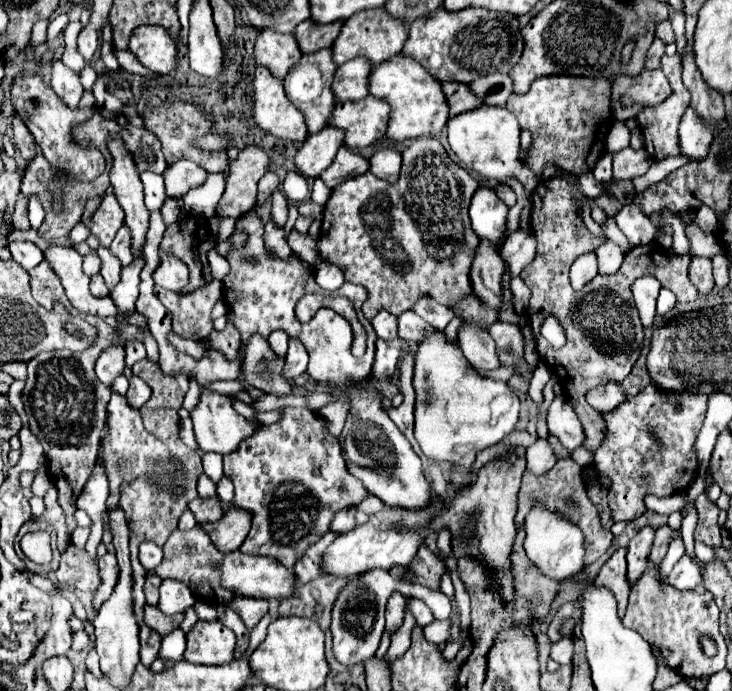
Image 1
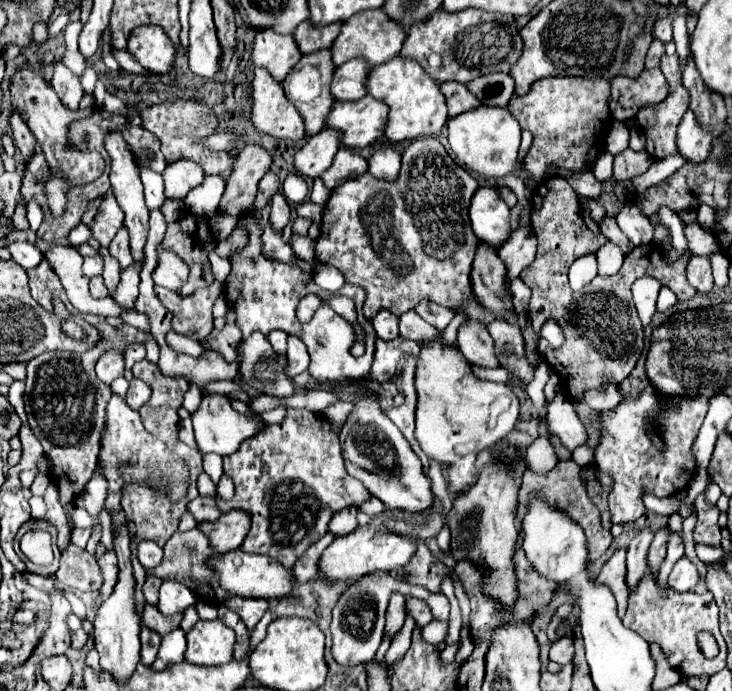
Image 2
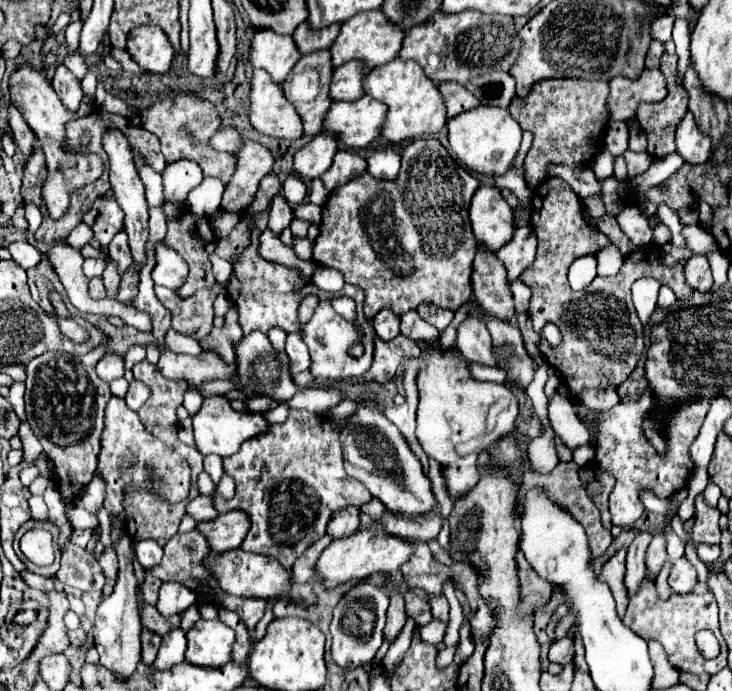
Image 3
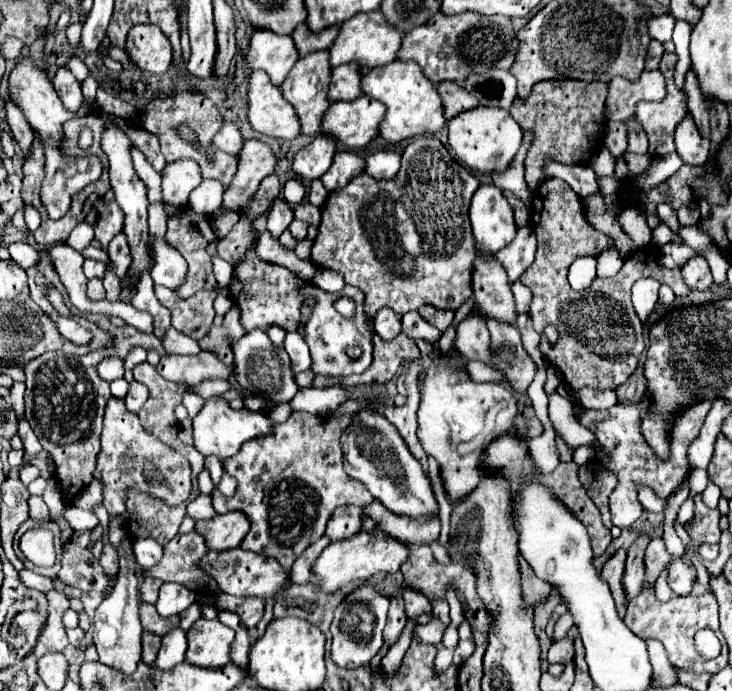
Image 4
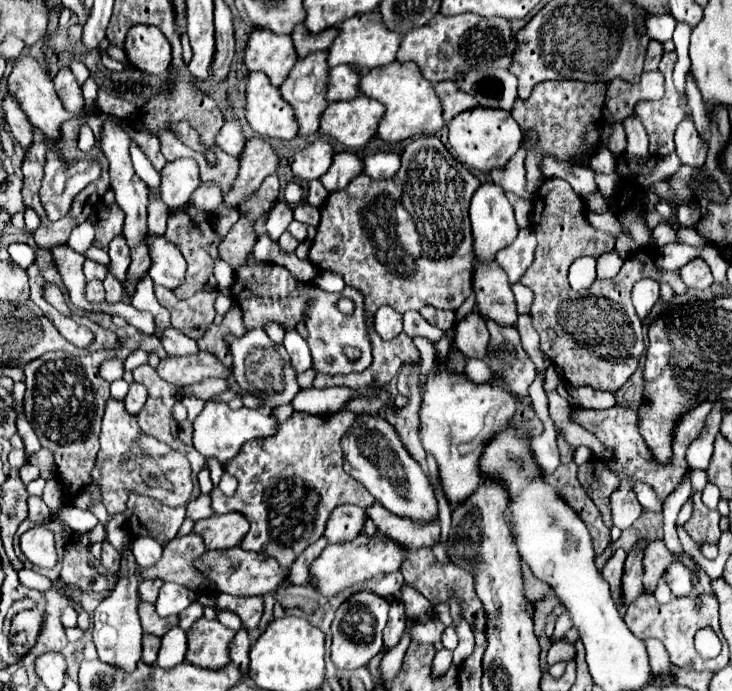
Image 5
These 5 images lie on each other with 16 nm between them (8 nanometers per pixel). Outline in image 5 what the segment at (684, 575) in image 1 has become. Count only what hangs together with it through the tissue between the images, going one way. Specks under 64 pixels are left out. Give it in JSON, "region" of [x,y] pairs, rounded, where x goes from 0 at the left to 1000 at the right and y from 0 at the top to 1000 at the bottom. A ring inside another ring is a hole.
{"region":[[[929,810],[918,813],[913,819],[913,831],[910,831],[910,842],[913,842],[918,860],[937,860],[940,863],[948,851],[945,834],[948,834],[948,828],[934,813],[929,813]]]}

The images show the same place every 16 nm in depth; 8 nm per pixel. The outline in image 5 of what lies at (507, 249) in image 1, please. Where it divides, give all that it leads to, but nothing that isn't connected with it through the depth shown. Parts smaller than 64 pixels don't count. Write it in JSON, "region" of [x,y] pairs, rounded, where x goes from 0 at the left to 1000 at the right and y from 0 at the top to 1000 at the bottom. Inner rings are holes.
{"region":[[[710,330],[705,346],[678,368],[678,376],[691,391],[695,410],[709,408],[716,391],[730,376],[734,346],[725,330]]]}

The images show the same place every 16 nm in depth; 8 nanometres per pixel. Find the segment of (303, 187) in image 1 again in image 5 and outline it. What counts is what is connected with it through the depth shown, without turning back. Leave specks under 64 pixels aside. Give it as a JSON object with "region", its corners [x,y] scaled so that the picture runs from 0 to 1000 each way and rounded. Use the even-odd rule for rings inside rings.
{"region":[[[396,263],[389,272],[389,289],[392,294],[407,294],[413,289],[417,275],[404,263]]]}

